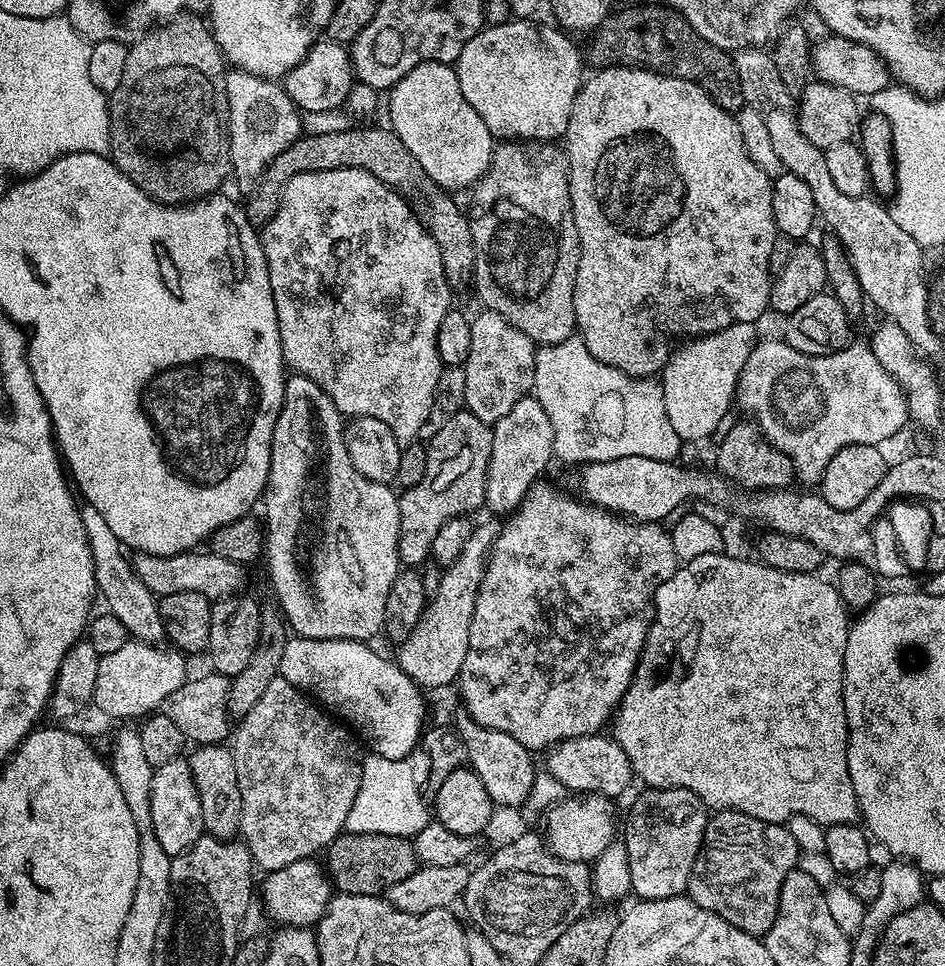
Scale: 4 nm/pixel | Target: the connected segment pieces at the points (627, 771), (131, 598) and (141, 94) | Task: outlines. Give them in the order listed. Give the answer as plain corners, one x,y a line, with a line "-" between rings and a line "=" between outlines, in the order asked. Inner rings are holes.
597,734
594,736
579,736
573,740
563,740
547,753
546,771
558,778
564,788
572,794
591,794
617,798
634,784
632,767
626,758
626,750
618,746
611,735
=
87,502
79,505
80,521
86,530
86,538
90,542
90,554
94,558
94,578
99,599
104,599
107,611
113,612
126,626
129,637
136,642
160,642
165,639
164,623
160,613
157,597
138,578
132,569
132,560
124,547
124,543
110,530
110,525
=
181,14
174,20
169,20
163,26
157,27
135,44
128,48
126,58
126,70
122,72
122,82
117,92
108,96
108,121
110,122
110,138
108,147
110,159
122,174
130,178
141,188
144,193
157,200
159,204
175,204
177,206
198,200
207,200
208,197
217,195
220,188
233,175
231,162
231,138
228,135
228,106
226,92
226,61
224,53
220,51
215,36
212,35
211,27
200,21
201,17
196,14

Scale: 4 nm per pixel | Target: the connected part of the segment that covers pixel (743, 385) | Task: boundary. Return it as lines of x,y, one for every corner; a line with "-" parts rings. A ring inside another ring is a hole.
778,338
778,340
761,339
755,350
750,354
750,358
746,358
746,366
740,375
740,385
736,388
735,403
742,411
749,412
753,416
749,417
754,421
768,443
772,444
782,454
788,455
789,452
792,452
790,456
796,456
796,461
792,463
795,479
801,480
804,484
812,484
812,486
819,485
826,466
830,466
830,458
834,458
834,454
838,454
838,450
855,444
883,445
883,440
898,435
903,430
904,423
909,423
910,420
907,398
900,384
883,368
882,363
879,362
867,343
855,344
855,342
852,342
838,352
827,353
824,356
807,356
790,346
784,338

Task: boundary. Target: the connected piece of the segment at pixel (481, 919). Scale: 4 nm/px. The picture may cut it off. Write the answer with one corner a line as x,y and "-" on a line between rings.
524,832
509,844
502,845
481,868
473,867
469,871
463,904
472,919
471,927
479,930
483,936
500,932
496,930
496,912
504,912
504,916
500,916
504,922
526,928
524,920
530,918
528,928
542,934
546,932
548,938
550,934
557,936
554,942
558,942
562,930
578,922
593,907
592,869
588,864
558,858
543,835

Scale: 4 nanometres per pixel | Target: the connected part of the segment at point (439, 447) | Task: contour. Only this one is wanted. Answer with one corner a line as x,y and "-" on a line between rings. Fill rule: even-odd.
467,410
456,412
437,432
431,433
432,444
427,445
428,461
426,462
426,478
418,482
418,486
403,489
400,498
400,541
396,547
398,560
404,566
420,566
432,552
440,531
451,520
464,516
467,512
476,512
485,507
486,478
488,467
486,458
492,457
492,430
489,425
479,421
472,412

